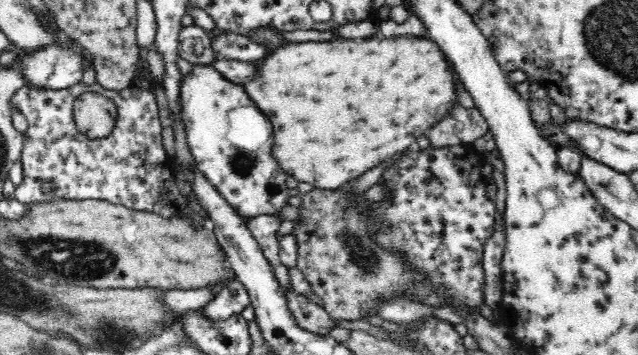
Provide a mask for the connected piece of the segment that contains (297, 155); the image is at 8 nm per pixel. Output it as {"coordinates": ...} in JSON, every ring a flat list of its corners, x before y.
{"coordinates":[[377,33,369,38,361,40,333,39,333,41,309,41,308,43,284,44,272,49,271,54,262,61,261,77,255,83,246,85,247,92,257,102,257,105,267,113,275,127,275,143,279,162,282,163,284,171,292,174,297,180,311,183,314,187,326,187,333,189,346,182,351,182,365,173,371,167,379,165,394,156,415,148,421,137,427,136,430,129,433,129,442,119,449,117,459,102,459,85,457,85,457,72,447,58,447,54,441,50,441,46,429,37,417,37,417,35,399,35,399,37,384,37]]}

